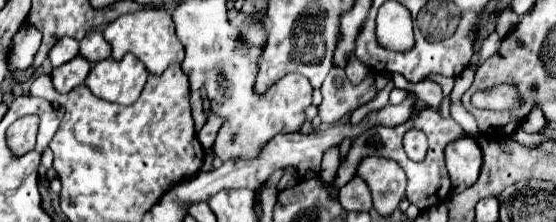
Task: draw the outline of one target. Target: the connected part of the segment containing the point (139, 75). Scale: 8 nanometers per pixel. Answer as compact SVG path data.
M127 54L121 60L107 58L99 64L93 64L85 84L95 96L107 102L131 106L139 100L147 78L149 72L145 64L137 56Z

